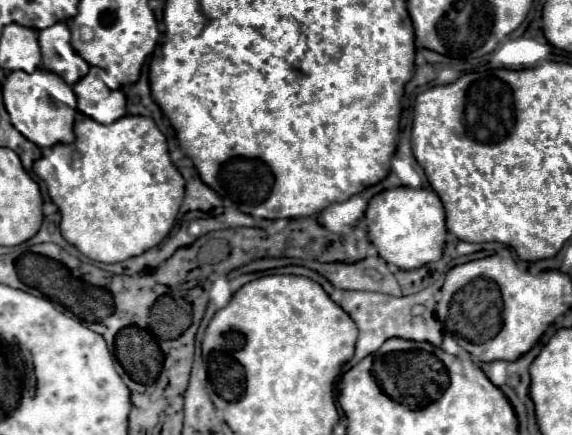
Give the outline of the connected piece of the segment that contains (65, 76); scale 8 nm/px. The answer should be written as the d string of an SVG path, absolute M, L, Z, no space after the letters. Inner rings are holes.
M55 23L39 31L43 67L47 71L57 73L65 83L75 85L81 77L87 75L89 63L73 51L69 39L71 39L71 33L65 23Z

